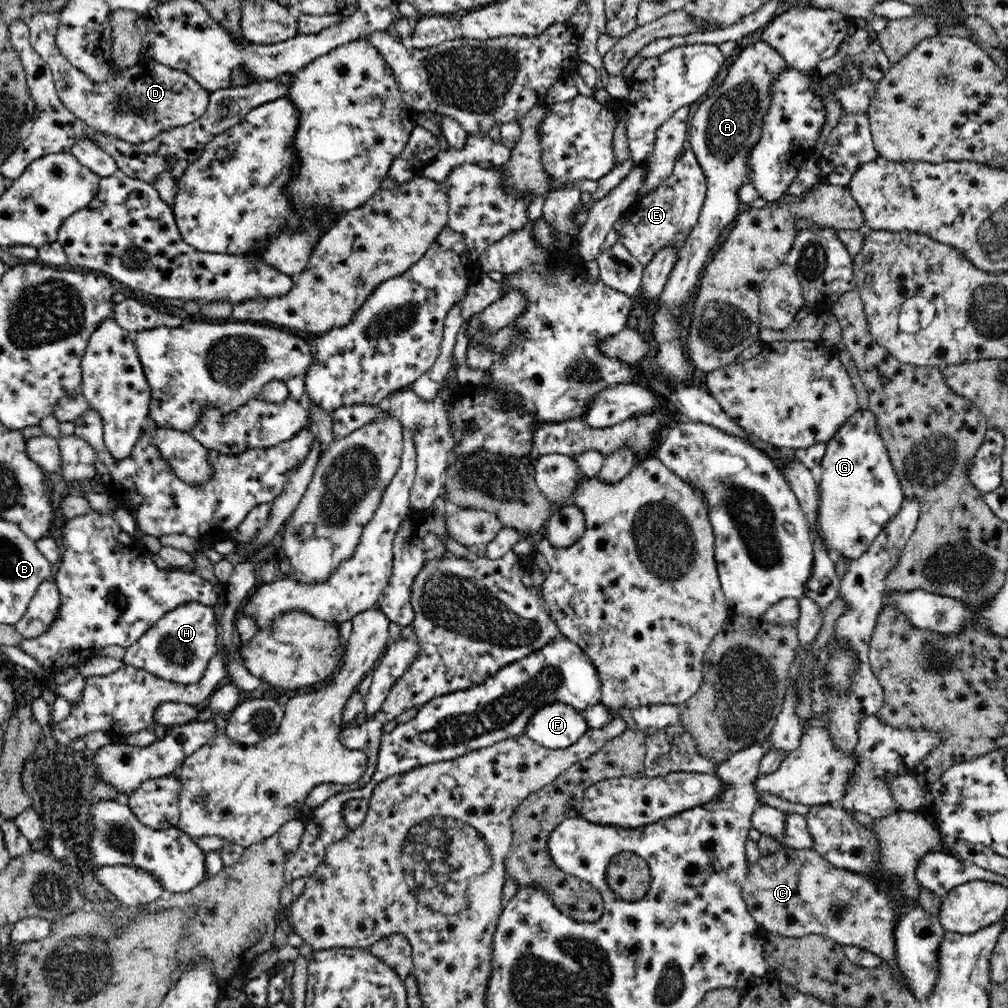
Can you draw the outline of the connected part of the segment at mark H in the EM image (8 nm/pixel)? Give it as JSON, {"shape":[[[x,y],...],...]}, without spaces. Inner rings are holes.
{"shape":[[[191,602],[163,615],[138,642],[126,649],[123,664],[146,669],[156,677],[182,686],[196,684],[212,657],[218,657],[218,620],[213,608]]]}

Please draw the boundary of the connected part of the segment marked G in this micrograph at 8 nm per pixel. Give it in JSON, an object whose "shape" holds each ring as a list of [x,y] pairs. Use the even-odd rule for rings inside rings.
{"shape":[[[859,409],[851,414],[850,418],[842,424],[842,428],[834,434],[834,438],[830,438],[827,442],[827,448],[825,450],[825,455],[821,462],[821,483],[818,485],[818,493],[820,493],[820,504],[818,504],[818,531],[820,531],[820,537],[822,537],[823,542],[829,548],[829,555],[832,551],[839,553],[839,558],[844,557],[847,563],[852,562],[860,556],[864,556],[868,552],[868,548],[872,545],[874,539],[880,534],[884,529],[886,524],[890,522],[895,514],[898,514],[902,503],[904,502],[904,491],[902,491],[902,485],[900,484],[900,479],[898,475],[894,472],[894,465],[891,463],[891,458],[888,454],[888,449],[886,448],[884,439],[878,433],[876,417],[870,409]]]}

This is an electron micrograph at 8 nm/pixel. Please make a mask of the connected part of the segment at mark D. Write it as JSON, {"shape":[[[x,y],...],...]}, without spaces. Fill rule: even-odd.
{"shape":[[[38,12],[28,20],[29,39],[32,48],[50,66],[56,91],[64,106],[89,126],[103,134],[118,137],[130,143],[143,143],[160,132],[194,122],[205,114],[210,93],[196,83],[186,72],[174,70],[154,59],[147,58],[132,68],[112,68],[106,82],[97,84],[75,68],[56,45],[58,13]],[[116,104],[125,104],[126,109],[114,109]]]}

